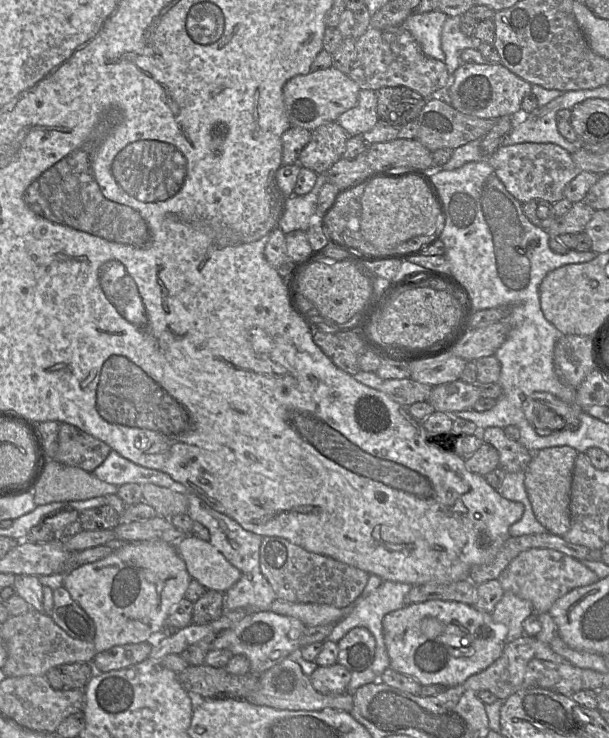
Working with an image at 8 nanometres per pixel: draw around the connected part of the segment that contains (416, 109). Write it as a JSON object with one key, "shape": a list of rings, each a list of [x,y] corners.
{"shape":[[[403,86],[384,87],[375,93],[379,121],[396,128],[416,121],[427,102],[418,92]]]}

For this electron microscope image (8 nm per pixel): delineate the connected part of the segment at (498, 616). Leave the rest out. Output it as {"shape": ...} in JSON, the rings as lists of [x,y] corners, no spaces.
{"shape":[[[504,592],[491,615],[493,622],[507,627],[507,643],[524,635],[523,621],[531,614],[533,606],[529,601],[510,592]]]}

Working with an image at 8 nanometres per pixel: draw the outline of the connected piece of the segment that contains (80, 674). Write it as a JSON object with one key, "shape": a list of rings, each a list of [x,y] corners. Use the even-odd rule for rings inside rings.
{"shape":[[[77,662],[52,667],[44,677],[56,690],[84,690],[94,674],[94,667],[91,663]]]}

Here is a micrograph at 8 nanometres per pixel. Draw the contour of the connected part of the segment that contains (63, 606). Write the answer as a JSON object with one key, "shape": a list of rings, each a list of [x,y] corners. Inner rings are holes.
{"shape":[[[64,587],[53,590],[53,608],[50,617],[72,638],[93,643],[96,636],[93,620]]]}

